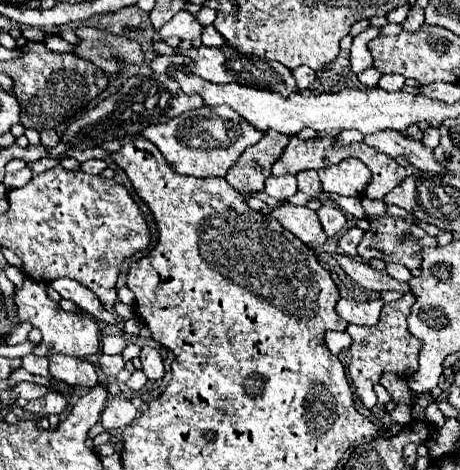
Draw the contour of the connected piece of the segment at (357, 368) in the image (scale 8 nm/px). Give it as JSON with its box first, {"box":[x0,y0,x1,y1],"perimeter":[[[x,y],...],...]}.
{"box":[346,293,422,409],"perimeter":[[[406,293],[402,299],[386,303],[380,313],[380,321],[374,327],[360,327],[360,325],[348,325],[346,331],[354,337],[352,345],[346,353],[346,367],[350,371],[352,385],[356,389],[358,399],[364,403],[364,407],[372,409],[376,405],[376,395],[374,395],[374,385],[380,381],[384,373],[394,373],[402,375],[402,379],[410,379],[416,369],[418,369],[418,353],[422,349],[422,341],[412,337],[408,331],[408,315],[414,305],[414,295]]]}

